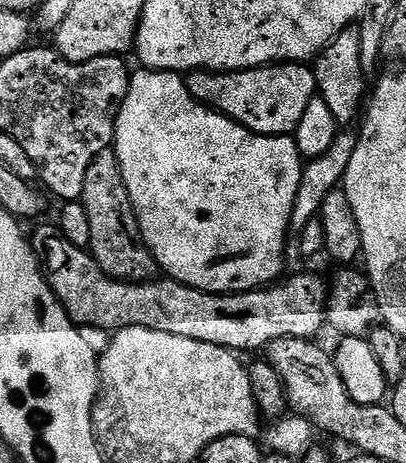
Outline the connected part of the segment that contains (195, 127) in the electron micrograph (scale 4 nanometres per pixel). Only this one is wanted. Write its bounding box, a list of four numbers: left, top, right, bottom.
[114,69,305,294]

